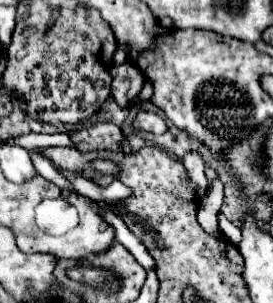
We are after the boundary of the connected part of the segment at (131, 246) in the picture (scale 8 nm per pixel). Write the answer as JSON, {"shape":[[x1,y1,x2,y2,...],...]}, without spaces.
{"shape":[[102,209,102,215,104,215,104,219,116,229,116,241,122,243,122,245,136,257,136,261,138,261,146,271,148,271,148,269,156,269,156,261,154,261,152,255,148,253,146,245,126,227,126,223,122,221,122,217,116,217,110,209]]}

